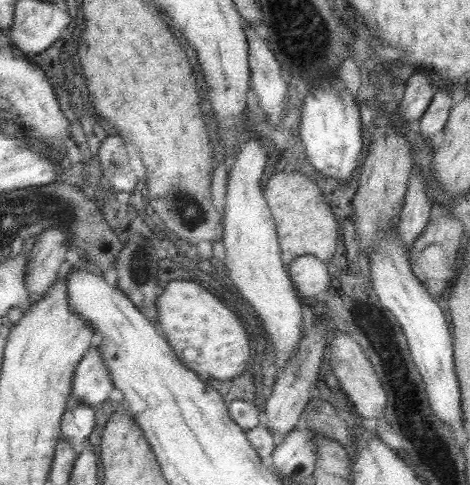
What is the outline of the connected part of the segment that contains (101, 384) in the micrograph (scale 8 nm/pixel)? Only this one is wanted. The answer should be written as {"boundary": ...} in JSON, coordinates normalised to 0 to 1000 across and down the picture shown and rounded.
{"boundary":[[[202,691],[194,697],[194,709],[181,734],[174,734],[157,759],[151,786],[149,816],[162,816],[164,827],[198,841],[230,823],[230,814],[245,800],[226,765],[211,711],[213,695]]]}

